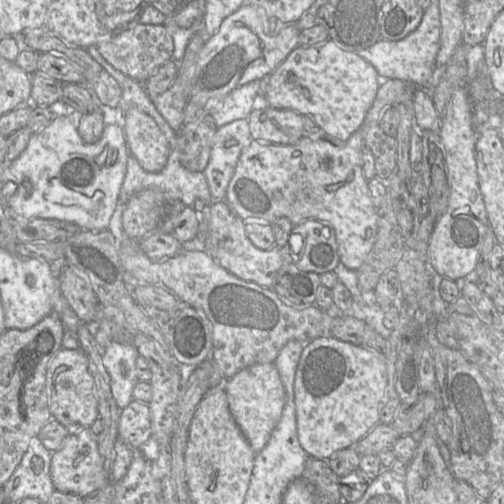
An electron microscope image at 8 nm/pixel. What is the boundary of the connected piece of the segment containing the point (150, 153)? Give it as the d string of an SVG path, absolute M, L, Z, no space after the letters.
M137 107L125 113L124 133L130 153L148 172L159 172L167 164L170 146L156 121Z

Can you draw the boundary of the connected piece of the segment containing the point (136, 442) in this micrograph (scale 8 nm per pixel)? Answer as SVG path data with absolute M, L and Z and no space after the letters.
M133 399L121 410L118 438L138 450L151 438L151 413L148 403Z

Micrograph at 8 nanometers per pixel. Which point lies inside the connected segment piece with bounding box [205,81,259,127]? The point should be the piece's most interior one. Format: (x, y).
(238, 104)

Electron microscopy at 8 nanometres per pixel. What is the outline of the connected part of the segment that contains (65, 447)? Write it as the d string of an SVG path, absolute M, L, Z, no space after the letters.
M84 428L76 434L68 435L62 446L52 453L50 475L56 490L82 498L95 490L115 484L105 481L98 442L94 439L90 428Z

